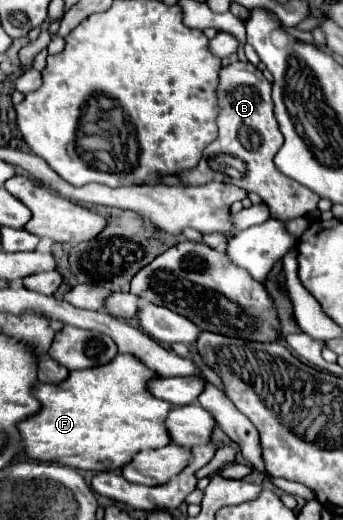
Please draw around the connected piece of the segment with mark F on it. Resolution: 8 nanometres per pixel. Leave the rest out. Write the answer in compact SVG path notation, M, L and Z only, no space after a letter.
M118 354L104 366L72 370L68 378L60 384L36 382L32 396L40 402L40 410L16 424L20 432L20 448L30 460L36 462L52 462L74 470L108 472L108 470L120 470L140 450L166 446L170 438L162 420L172 406L166 404L164 400L156 400L146 392L146 382L154 376L156 374L150 372L142 362L138 362L138 358L130 354Z

